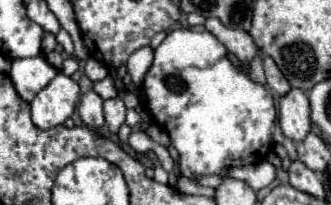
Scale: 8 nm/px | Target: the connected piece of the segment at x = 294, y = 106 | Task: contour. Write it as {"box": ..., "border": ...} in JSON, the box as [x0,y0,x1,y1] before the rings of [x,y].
{"box":[279,89,311,143],"border":[[[291,89],[279,101],[279,125],[283,133],[295,143],[303,141],[311,131],[309,121],[309,99],[301,89]]]}

